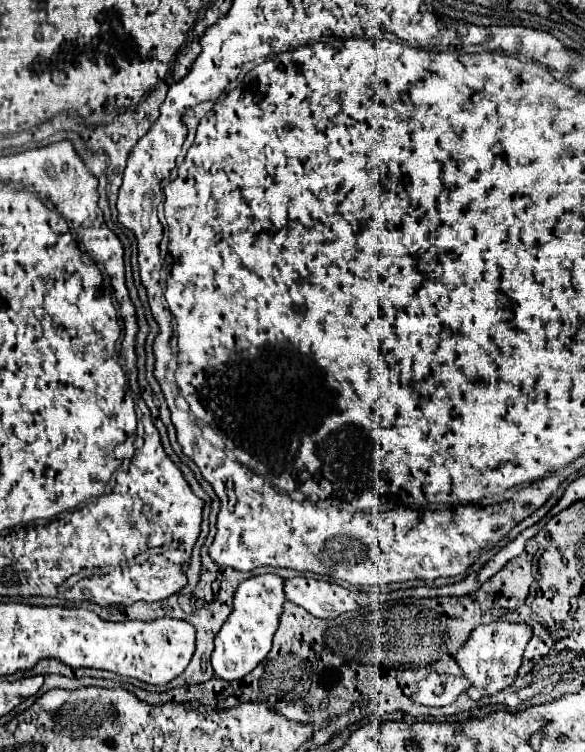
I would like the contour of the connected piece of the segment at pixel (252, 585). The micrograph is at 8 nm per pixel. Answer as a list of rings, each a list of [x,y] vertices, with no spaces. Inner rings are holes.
[[[257,575],[245,579],[233,595],[233,611],[215,637],[215,651],[211,657],[215,675],[225,681],[239,681],[251,673],[271,651],[271,639],[279,627],[279,615],[287,601],[283,579],[279,575]]]

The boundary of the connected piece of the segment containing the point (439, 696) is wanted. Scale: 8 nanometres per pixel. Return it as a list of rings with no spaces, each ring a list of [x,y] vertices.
[[[429,673],[425,681],[419,681],[419,693],[409,695],[412,701],[419,705],[429,707],[443,707],[451,705],[461,693],[465,693],[469,687],[465,677],[453,677],[453,675],[441,675],[441,673]]]

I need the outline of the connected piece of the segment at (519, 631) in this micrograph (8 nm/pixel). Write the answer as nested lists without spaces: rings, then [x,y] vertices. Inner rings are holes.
[[[499,621],[499,623],[481,625],[471,633],[467,643],[457,653],[457,665],[461,667],[465,677],[471,681],[471,689],[467,691],[467,695],[473,701],[495,695],[515,681],[517,671],[521,667],[525,645],[531,639],[531,631],[533,629],[525,623],[501,623]]]

